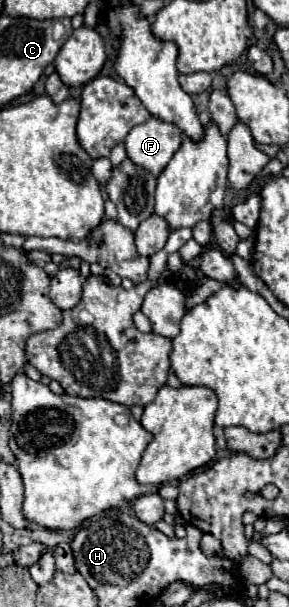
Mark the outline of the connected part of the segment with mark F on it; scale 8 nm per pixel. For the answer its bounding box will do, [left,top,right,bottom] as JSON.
[124,117,184,175]

